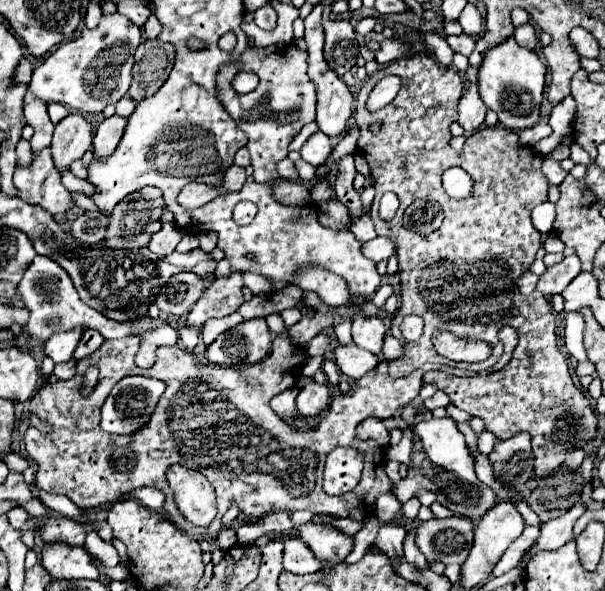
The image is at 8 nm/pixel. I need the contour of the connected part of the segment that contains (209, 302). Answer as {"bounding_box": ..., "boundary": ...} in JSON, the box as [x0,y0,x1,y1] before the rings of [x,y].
{"bounding_box":[186,274,244,330],"boundary":[[[230,274],[228,278],[216,278],[202,294],[200,302],[192,306],[186,316],[186,326],[202,330],[202,326],[212,318],[224,318],[236,312],[244,298],[242,298],[242,274]]]}

